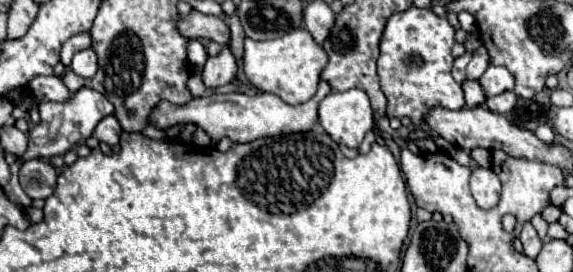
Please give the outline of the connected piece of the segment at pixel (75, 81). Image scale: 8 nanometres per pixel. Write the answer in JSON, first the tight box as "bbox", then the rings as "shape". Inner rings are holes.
{"bbox":[63,70,89,92],"shape":[[[67,70],[67,72],[65,72],[63,82],[65,82],[65,86],[67,86],[71,92],[77,92],[79,88],[83,88],[83,86],[87,86],[87,84],[89,84],[89,82],[87,82],[87,80],[83,80],[81,76],[75,76],[75,72],[71,72],[71,70]]]}

